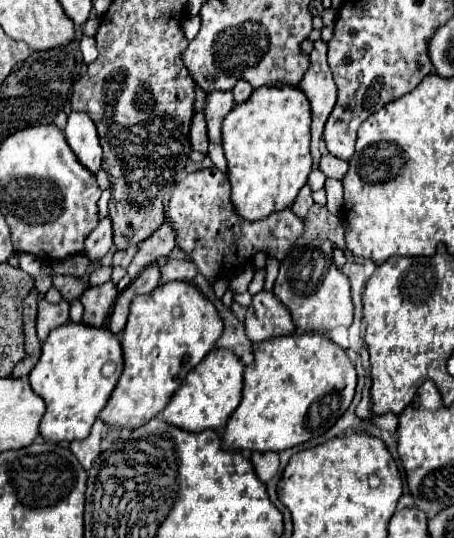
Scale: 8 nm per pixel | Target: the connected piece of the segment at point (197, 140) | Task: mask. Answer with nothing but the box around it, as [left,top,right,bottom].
[189,111,207,153]

